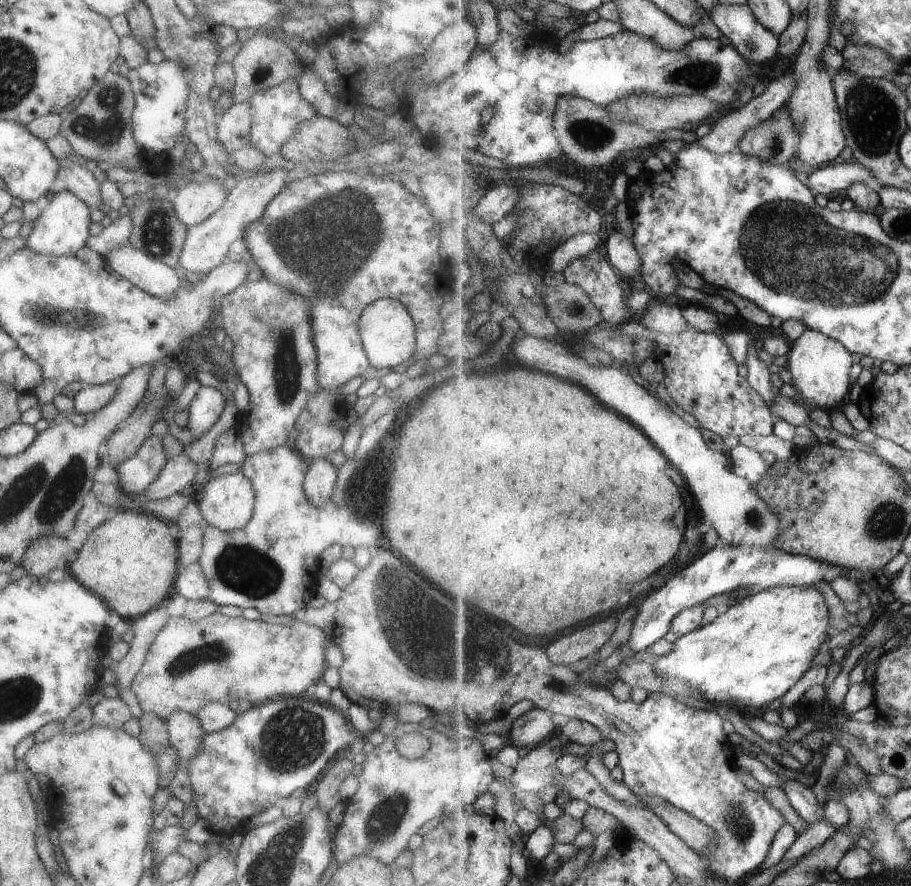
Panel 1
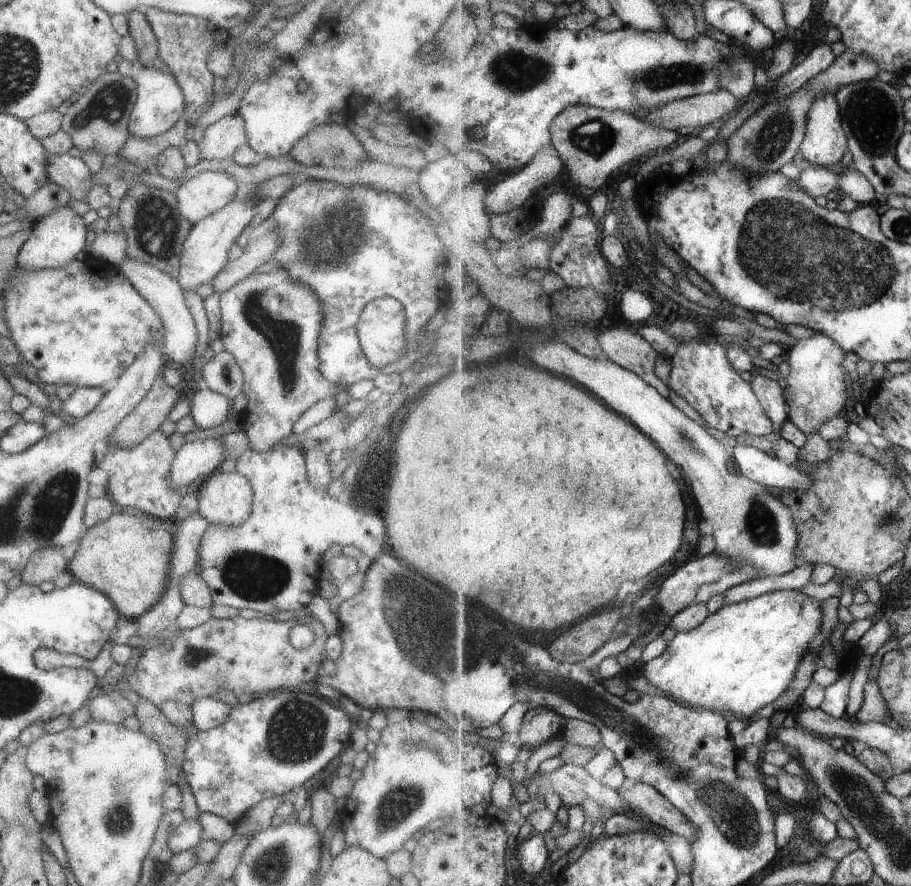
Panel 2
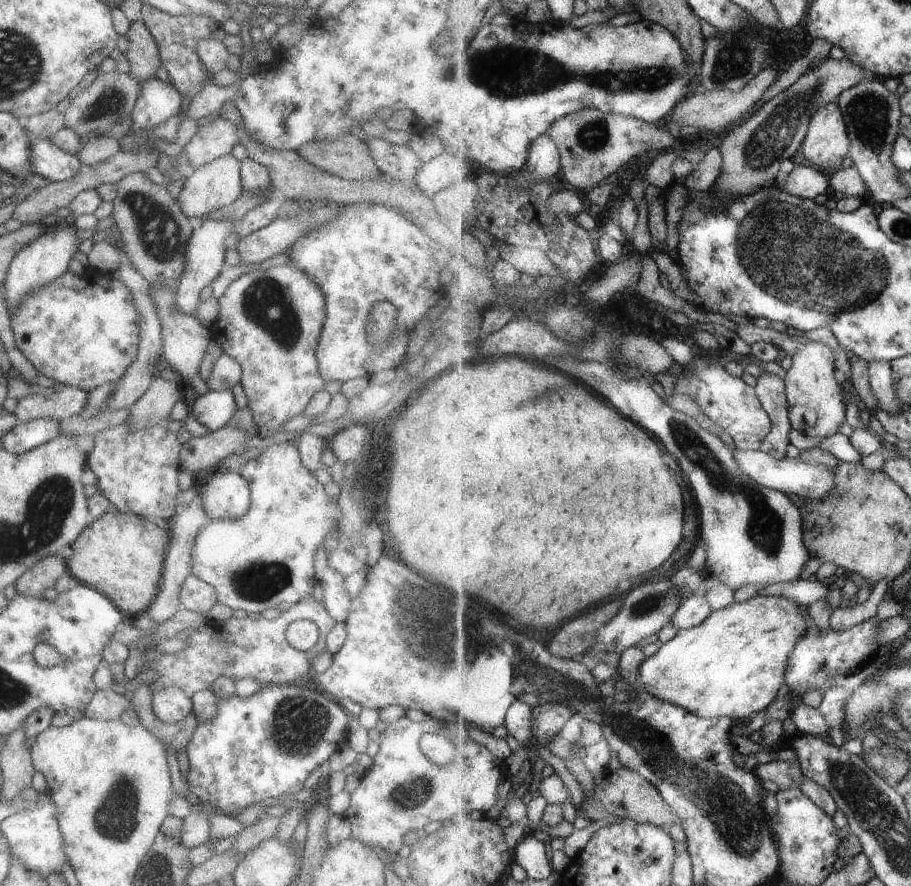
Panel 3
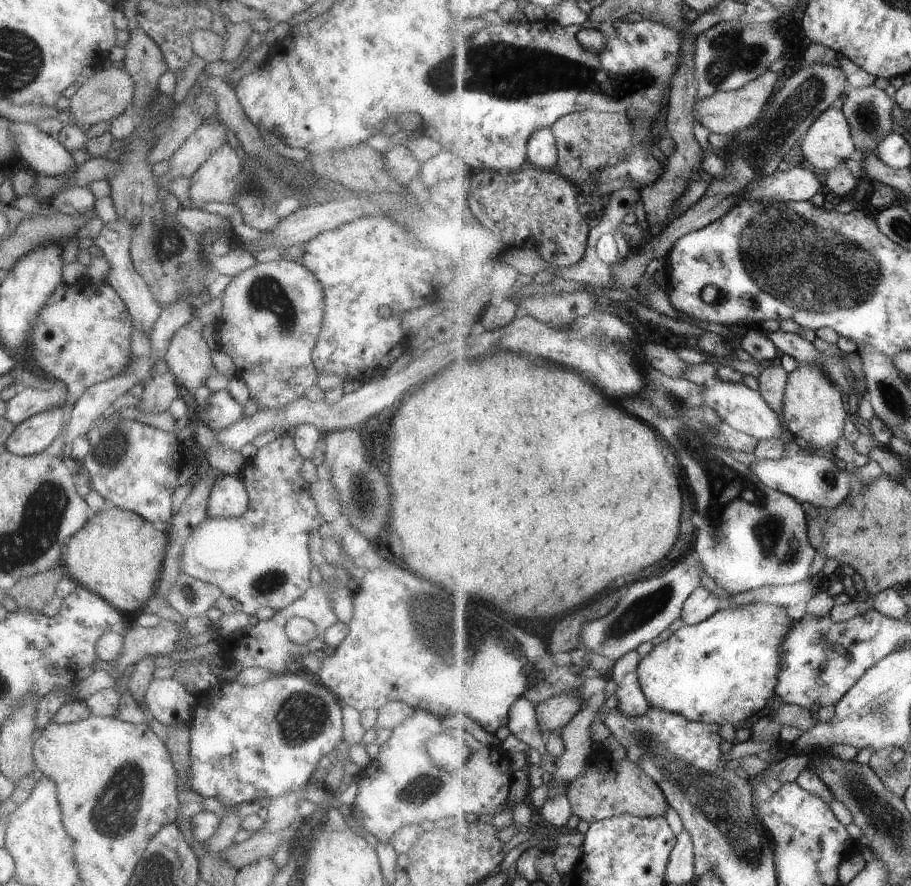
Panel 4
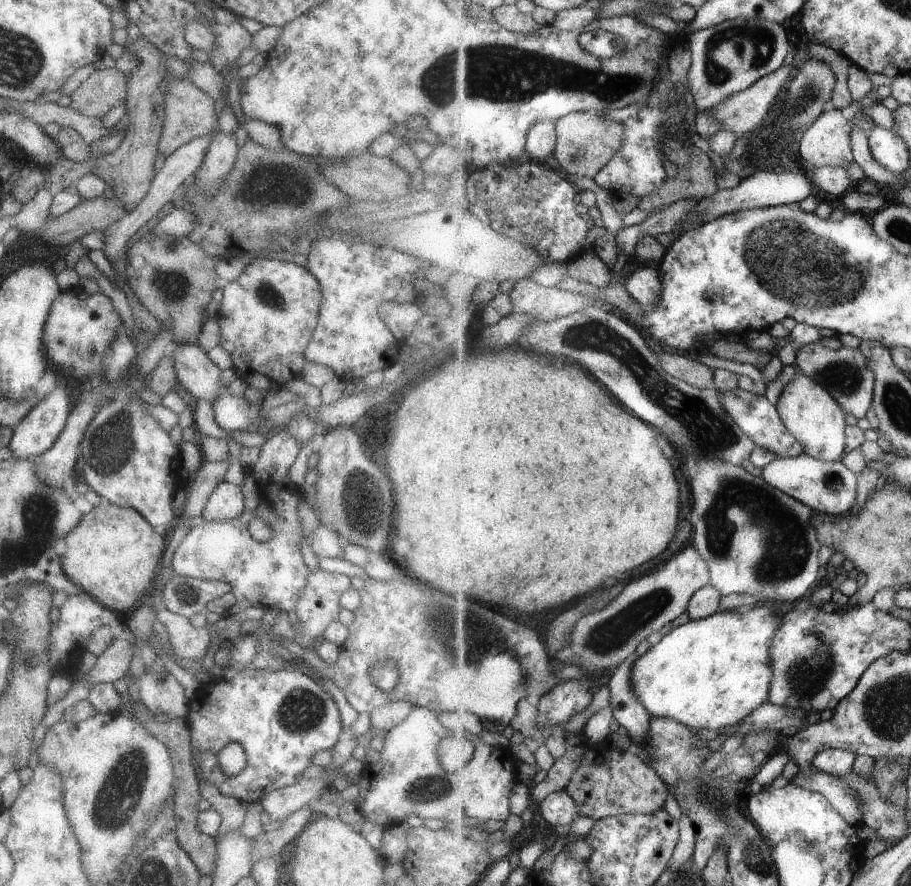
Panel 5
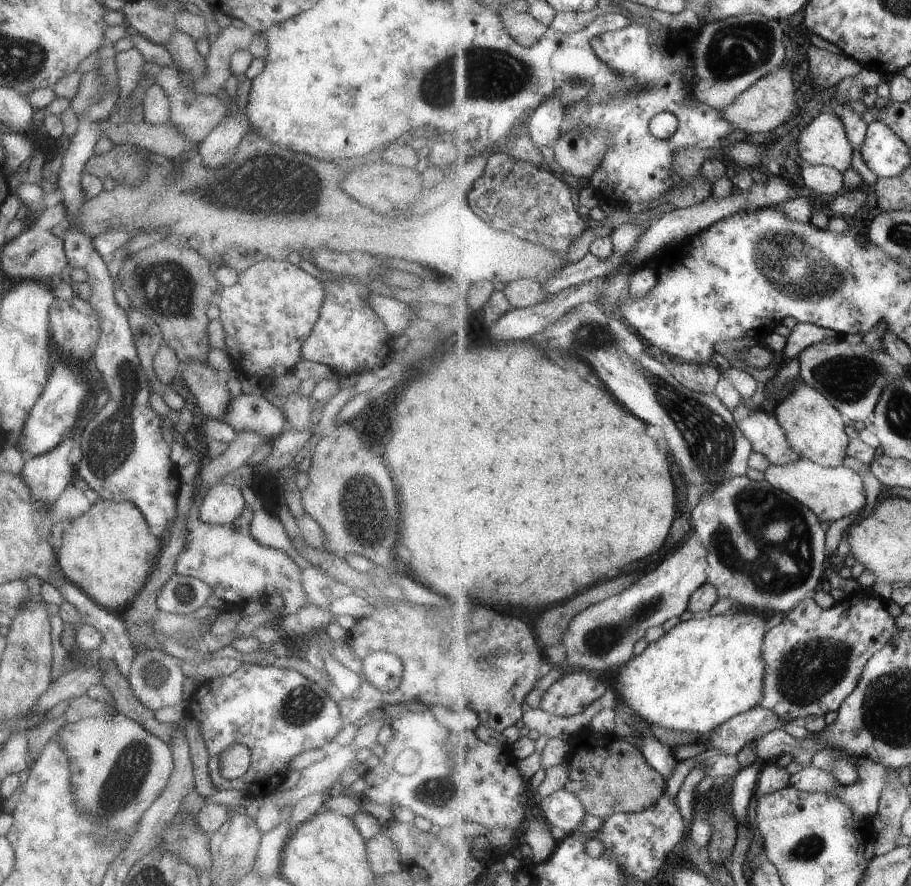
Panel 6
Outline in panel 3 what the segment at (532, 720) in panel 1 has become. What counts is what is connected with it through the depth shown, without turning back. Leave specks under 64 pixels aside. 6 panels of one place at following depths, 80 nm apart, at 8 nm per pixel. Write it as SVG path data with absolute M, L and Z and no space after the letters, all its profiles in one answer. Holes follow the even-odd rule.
M561 702L541 704L533 709L533 734L548 741L560 732L573 714L575 712Z

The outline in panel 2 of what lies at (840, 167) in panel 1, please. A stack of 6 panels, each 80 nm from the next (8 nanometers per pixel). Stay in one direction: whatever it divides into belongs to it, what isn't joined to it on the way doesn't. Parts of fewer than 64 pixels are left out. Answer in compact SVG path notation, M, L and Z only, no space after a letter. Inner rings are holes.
M809 165L801 171L795 182L801 186L803 192L813 197L827 196L829 192L839 189L839 182L846 167L841 169L825 168L817 165Z

